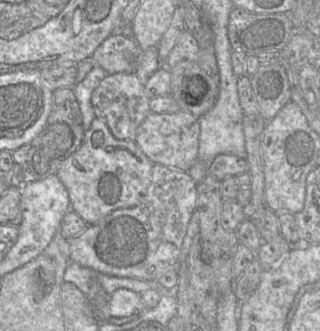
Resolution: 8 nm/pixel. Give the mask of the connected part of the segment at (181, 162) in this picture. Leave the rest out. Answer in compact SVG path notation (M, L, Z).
M188 112L150 113L137 129L134 141L153 164L187 171L199 158L199 117Z

